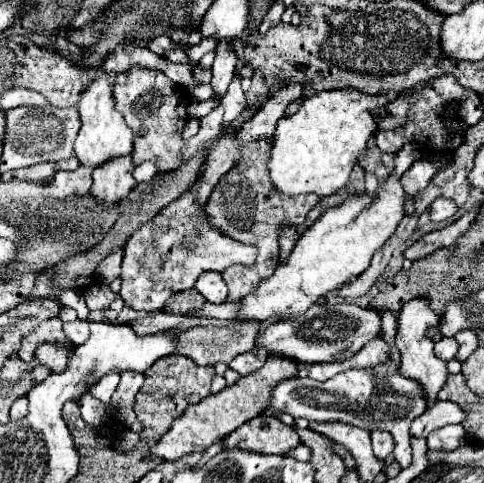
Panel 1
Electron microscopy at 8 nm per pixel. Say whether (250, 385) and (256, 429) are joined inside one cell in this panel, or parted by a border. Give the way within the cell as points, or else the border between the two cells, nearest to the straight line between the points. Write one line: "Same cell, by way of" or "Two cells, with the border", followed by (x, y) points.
Two cells, with the border (221, 440), (232, 431), (238, 429), (238, 427), (241, 427), (246, 421), (251, 421), (259, 414), (266, 413)

